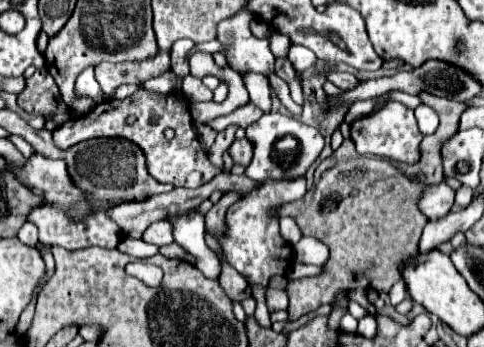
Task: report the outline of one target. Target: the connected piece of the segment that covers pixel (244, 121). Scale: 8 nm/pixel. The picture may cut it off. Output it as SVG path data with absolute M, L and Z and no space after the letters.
M246 104L244 108L238 108L238 110L234 110L232 114L228 114L228 116L222 116L222 118L216 118L214 122L210 122L210 126L212 128L216 128L216 130L222 130L222 128L226 128L226 126L230 126L230 124L238 124L238 126L250 126L254 120L258 120L262 116L262 112L258 112L258 108L254 108L252 104Z

